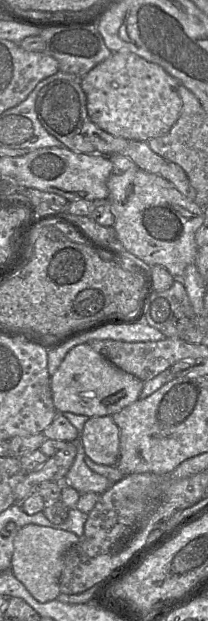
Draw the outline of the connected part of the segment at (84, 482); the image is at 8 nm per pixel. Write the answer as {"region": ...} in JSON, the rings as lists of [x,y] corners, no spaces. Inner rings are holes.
{"region":[[[80,435],[75,442],[77,454],[74,462],[66,475],[69,486],[76,489],[80,494],[94,492],[99,495],[107,491],[112,484],[108,478],[93,472],[85,463],[85,451],[81,444]]]}

